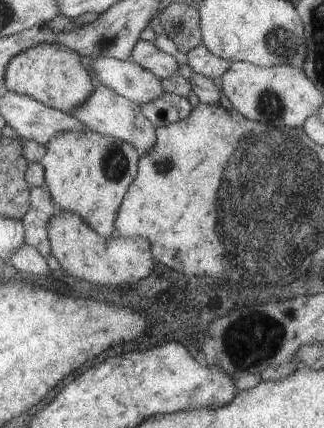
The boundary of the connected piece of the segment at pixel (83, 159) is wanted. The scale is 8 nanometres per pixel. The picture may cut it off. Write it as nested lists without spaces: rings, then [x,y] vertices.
[[[85,128],[81,132],[59,132],[54,134],[46,144],[46,153],[40,162],[45,168],[44,184],[53,197],[57,208],[71,210],[71,212],[79,214],[95,232],[105,238],[111,238],[121,202],[123,202],[131,182],[135,180],[138,173],[139,160],[140,155],[135,150],[135,146]]]

